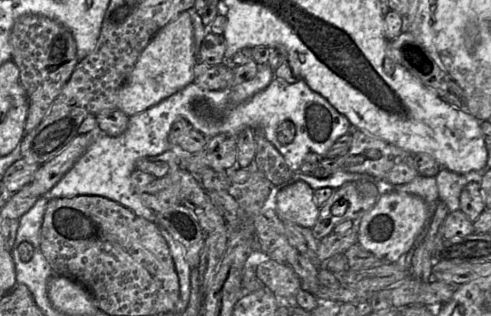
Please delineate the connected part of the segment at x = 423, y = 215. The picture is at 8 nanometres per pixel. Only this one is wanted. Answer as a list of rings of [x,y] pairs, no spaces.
[[[394,190],[379,196],[376,204],[360,218],[357,243],[384,262],[396,263],[414,246],[416,238],[432,217],[432,207],[421,197]]]

